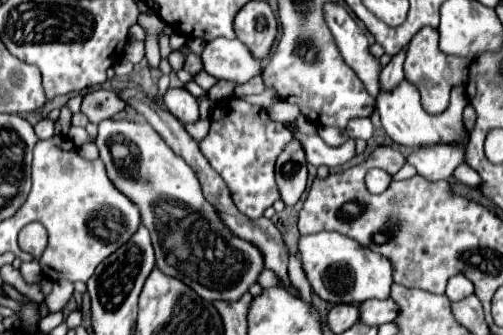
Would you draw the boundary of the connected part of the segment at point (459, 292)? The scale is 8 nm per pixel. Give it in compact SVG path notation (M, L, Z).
M455 275L449 279L447 283L447 297L451 301L459 301L459 299L465 299L467 295L473 293L473 283L469 279L465 279L465 275Z

